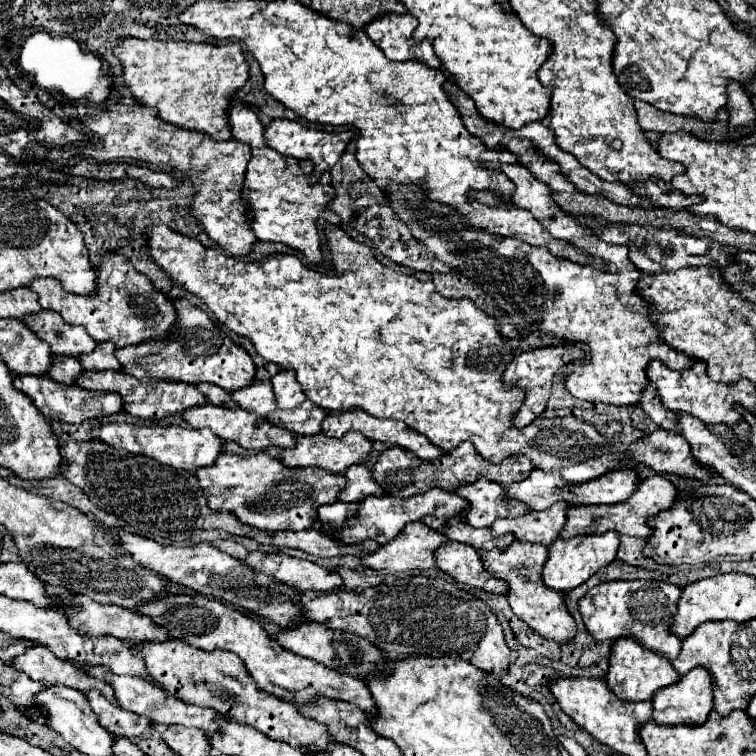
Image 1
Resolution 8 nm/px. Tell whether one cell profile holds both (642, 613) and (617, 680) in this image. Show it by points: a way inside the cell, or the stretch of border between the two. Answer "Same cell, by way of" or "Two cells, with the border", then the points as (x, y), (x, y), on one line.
Two cells, with the border (613, 641), (623, 637), (633, 638), (638, 644), (671, 661)

